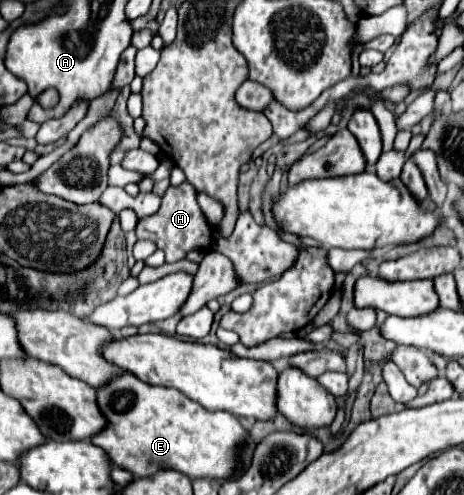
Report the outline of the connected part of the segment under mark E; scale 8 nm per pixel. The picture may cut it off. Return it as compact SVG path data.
M132 373L114 379L96 393L102 413L110 417L110 429L94 437L92 443L106 449L112 463L134 473L134 477L172 469L190 479L230 479L242 471L240 453L250 435L234 415L206 411L178 389L148 385Z

